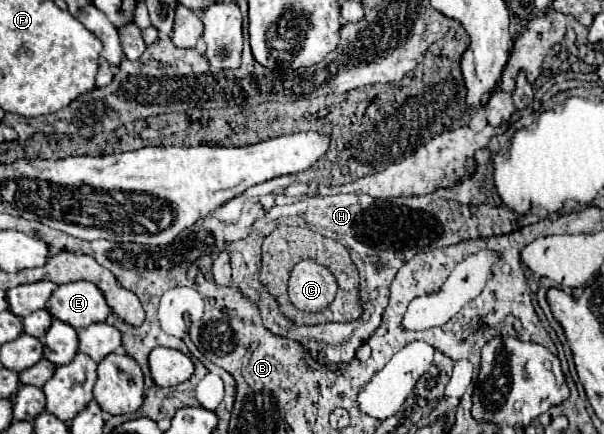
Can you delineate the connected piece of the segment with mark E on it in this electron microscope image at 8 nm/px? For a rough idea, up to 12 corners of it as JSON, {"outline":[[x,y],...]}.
{"outline":[[90,281],[58,285],[46,309],[74,329],[110,313]]}

